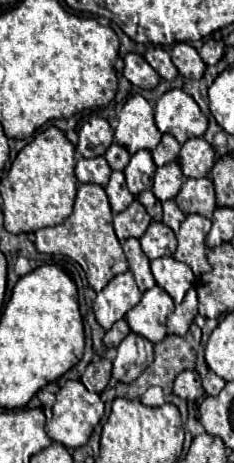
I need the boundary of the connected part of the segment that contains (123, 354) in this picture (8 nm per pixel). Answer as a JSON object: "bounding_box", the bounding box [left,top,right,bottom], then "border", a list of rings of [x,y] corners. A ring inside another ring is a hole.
{"bounding_box":[111,333,154,383],"border":[[[129,333],[117,347],[111,377],[117,383],[135,381],[143,369],[154,360],[154,344],[144,337]]]}

